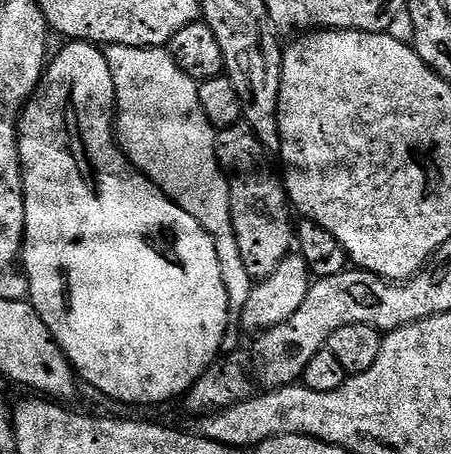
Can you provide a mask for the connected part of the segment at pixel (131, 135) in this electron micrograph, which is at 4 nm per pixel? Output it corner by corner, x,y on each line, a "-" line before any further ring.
109,45
104,50
116,89
116,141
137,170
157,186
182,212
190,212
214,240
226,284
228,308
240,315
250,300
254,280
238,252
230,216
228,178
216,159
216,127
206,120
198,100
198,84
173,60
167,49

